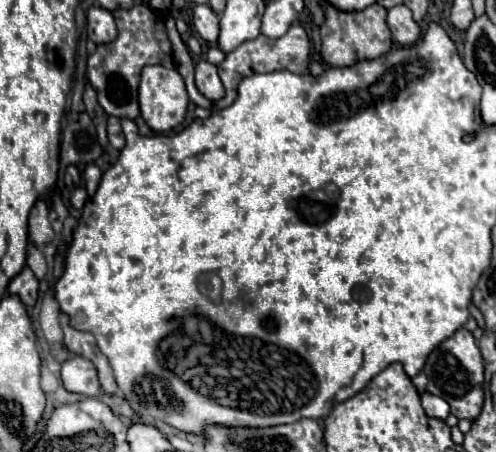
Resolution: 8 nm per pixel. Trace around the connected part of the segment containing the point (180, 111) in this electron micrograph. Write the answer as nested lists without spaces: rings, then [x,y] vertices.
[[[146,66],[140,76],[138,104],[140,104],[140,116],[154,132],[168,132],[176,128],[184,120],[186,106],[188,106],[188,92],[180,72],[164,66]]]

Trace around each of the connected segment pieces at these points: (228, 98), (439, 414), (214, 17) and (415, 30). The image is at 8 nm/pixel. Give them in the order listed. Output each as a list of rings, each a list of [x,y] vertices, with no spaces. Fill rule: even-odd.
[[[290,26],[290,30],[276,40],[264,38],[260,34],[256,40],[244,42],[234,52],[226,54],[226,60],[222,64],[218,64],[218,74],[224,84],[226,96],[220,102],[216,102],[216,110],[222,110],[234,102],[236,88],[242,78],[252,76],[252,74],[266,74],[266,72],[274,72],[274,70],[284,70],[284,68],[288,68],[290,72],[296,72],[296,74],[306,74],[308,72],[308,58],[310,58],[310,36],[302,26]]]
[[[422,392],[422,408],[428,416],[440,418],[440,420],[446,420],[448,414],[450,414],[448,402],[444,402],[440,396],[434,396],[434,394],[428,394],[428,392]]]
[[[194,6],[194,28],[196,32],[208,42],[216,44],[220,26],[218,26],[218,14],[210,6]]]
[[[400,4],[388,10],[388,28],[392,32],[394,42],[400,42],[404,46],[416,42],[416,38],[420,36],[420,26],[412,20],[412,12]]]

